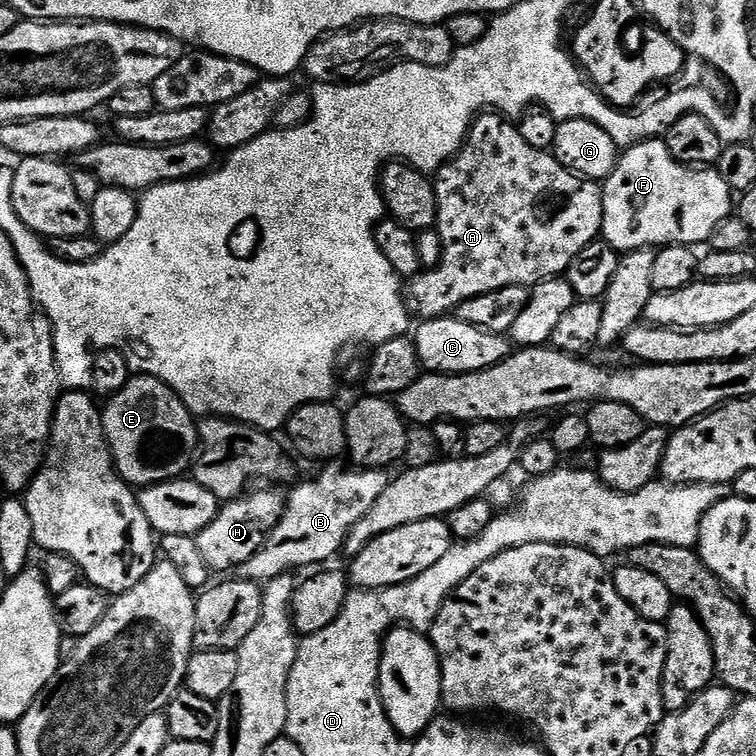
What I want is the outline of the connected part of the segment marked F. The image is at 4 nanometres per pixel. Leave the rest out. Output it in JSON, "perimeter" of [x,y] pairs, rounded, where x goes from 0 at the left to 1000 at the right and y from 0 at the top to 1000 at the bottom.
{"perimeter":[[[877,184],[849,185],[844,190],[827,194],[819,202],[815,218],[804,237],[798,239],[796,262],[796,316],[813,333],[837,333],[845,328],[866,329],[880,323],[930,324],[944,310],[950,294],[955,294],[971,280],[971,255],[942,220],[911,220],[898,217],[886,204]]]}

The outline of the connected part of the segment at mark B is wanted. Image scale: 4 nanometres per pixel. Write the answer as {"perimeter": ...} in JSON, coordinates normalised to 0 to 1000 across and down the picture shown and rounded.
{"perimeter":[[[439,611],[425,618],[429,620],[409,640],[397,640],[386,652],[380,652],[373,685],[348,722],[323,746],[321,766],[353,770],[385,758],[385,751],[427,747],[423,746],[427,741],[454,726],[460,704],[481,684],[484,675],[495,669],[495,659],[511,648],[516,630],[507,619],[454,619],[452,615]]]}

